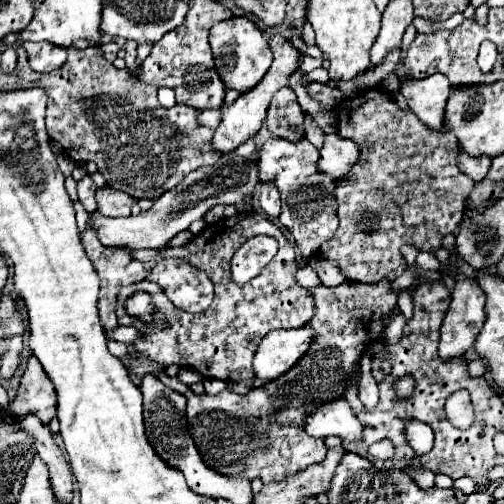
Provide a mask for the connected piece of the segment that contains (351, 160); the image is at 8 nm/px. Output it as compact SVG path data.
M337 134L325 136L325 146L321 148L319 158L321 172L335 176L335 180L339 180L339 176L345 176L357 160L359 160L359 148L351 140L345 140Z

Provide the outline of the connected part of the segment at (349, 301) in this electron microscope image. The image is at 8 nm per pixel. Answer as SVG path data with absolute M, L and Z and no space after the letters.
M381 280L381 284L345 282L337 288L321 284L313 288L311 294L315 300L315 318L307 326L313 328L317 336L309 352L287 372L287 376L273 380L265 388L253 388L245 396L233 390L225 390L217 396L197 396L181 380L169 378L163 368L153 366L147 360L131 360L129 378L135 386L141 386L143 376L151 374L167 388L187 398L187 420L193 426L193 440L209 468L225 470L225 476L259 476L269 484L303 472L307 466L325 458L327 446L323 440L311 438L303 430L305 414L319 404L345 394L345 384L349 384L351 372L359 366L359 358L367 344L389 324L389 316L397 308L399 292L391 292L389 280Z

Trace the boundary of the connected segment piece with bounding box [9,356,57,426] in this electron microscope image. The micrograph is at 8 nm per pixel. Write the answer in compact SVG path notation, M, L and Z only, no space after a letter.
M31 356L27 362L27 370L21 378L21 390L17 390L15 400L9 402L9 410L17 418L33 414L45 426L57 414L57 394L53 382L49 380L35 356Z

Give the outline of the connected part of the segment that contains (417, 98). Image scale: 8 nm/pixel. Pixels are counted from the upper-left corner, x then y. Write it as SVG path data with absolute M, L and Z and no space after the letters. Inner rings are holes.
M433 74L425 80L409 80L401 86L401 94L427 128L445 130L445 106L451 96L445 76Z

